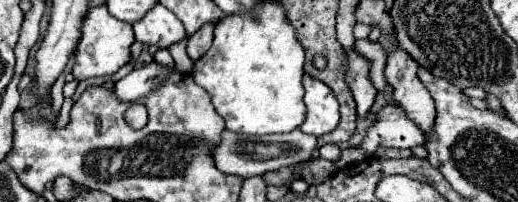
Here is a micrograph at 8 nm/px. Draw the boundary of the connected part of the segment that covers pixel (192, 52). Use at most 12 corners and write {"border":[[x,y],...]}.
{"border":[[205,25],[187,39],[187,55],[193,61],[209,51],[213,27]]}

